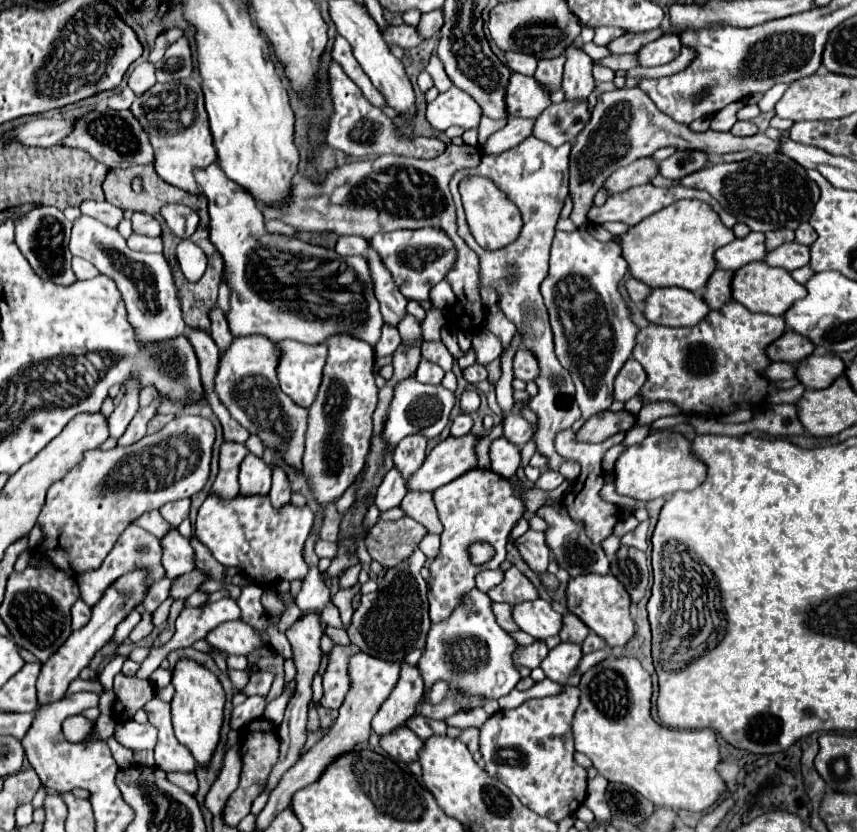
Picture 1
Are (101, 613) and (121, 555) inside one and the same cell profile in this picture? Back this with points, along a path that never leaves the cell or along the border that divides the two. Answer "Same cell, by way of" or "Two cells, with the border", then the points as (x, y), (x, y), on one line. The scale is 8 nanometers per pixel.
Two cells, with the border (91, 609), (100, 602), (106, 590), (116, 580), (132, 573), (134, 570), (145, 571), (147, 587), (149, 587)

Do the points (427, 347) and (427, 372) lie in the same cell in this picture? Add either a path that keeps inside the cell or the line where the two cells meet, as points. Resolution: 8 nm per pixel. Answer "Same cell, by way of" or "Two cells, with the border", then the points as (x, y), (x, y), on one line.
Two cells, with the border (421, 359), (437, 364), (438, 366), (440, 366), (442, 370), (444, 370), (445, 373)

